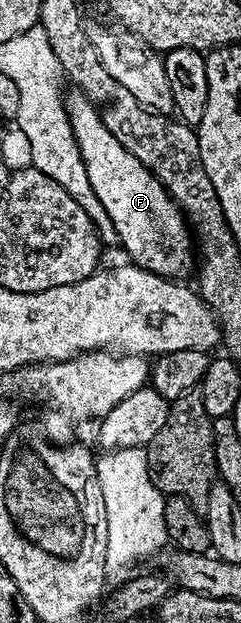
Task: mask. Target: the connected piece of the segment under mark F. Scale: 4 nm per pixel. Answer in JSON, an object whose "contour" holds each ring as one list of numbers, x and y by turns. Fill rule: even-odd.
{"contour":[[71,88,66,91,65,101,69,124,73,128,73,136,77,140,77,148,81,152,81,160,85,164,85,173,89,175,89,188,93,188,93,196,101,200,101,208,105,208,109,220,113,220,113,228,117,228,119,246,128,254,130,265,139,266,142,270,153,272,162,278,182,279,182,274,192,273,197,262,197,254,193,249,193,234,189,223,180,210,179,205,169,196,169,192,157,178,131,152,121,148,121,144,107,128,101,124,101,118,95,106,79,90]]}

